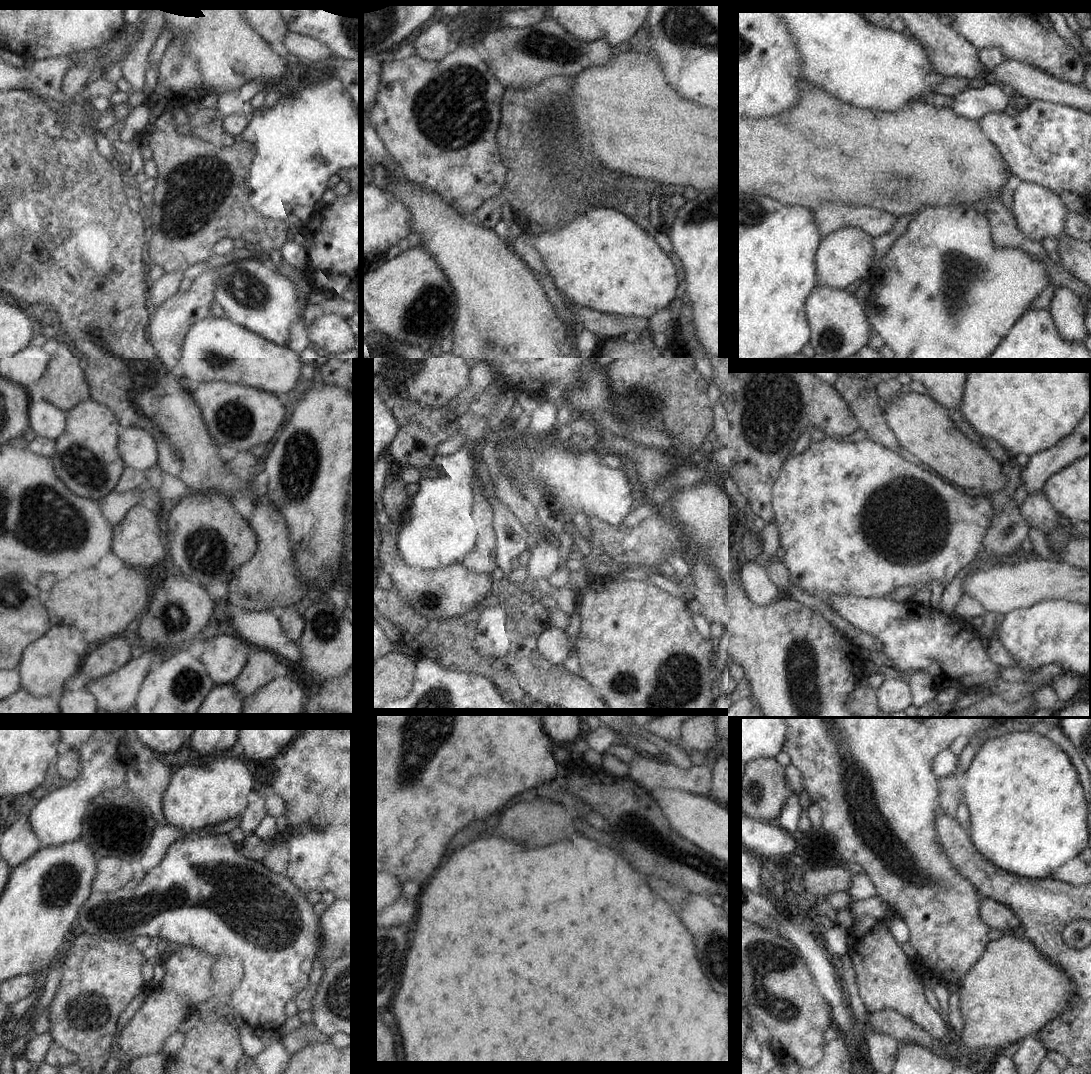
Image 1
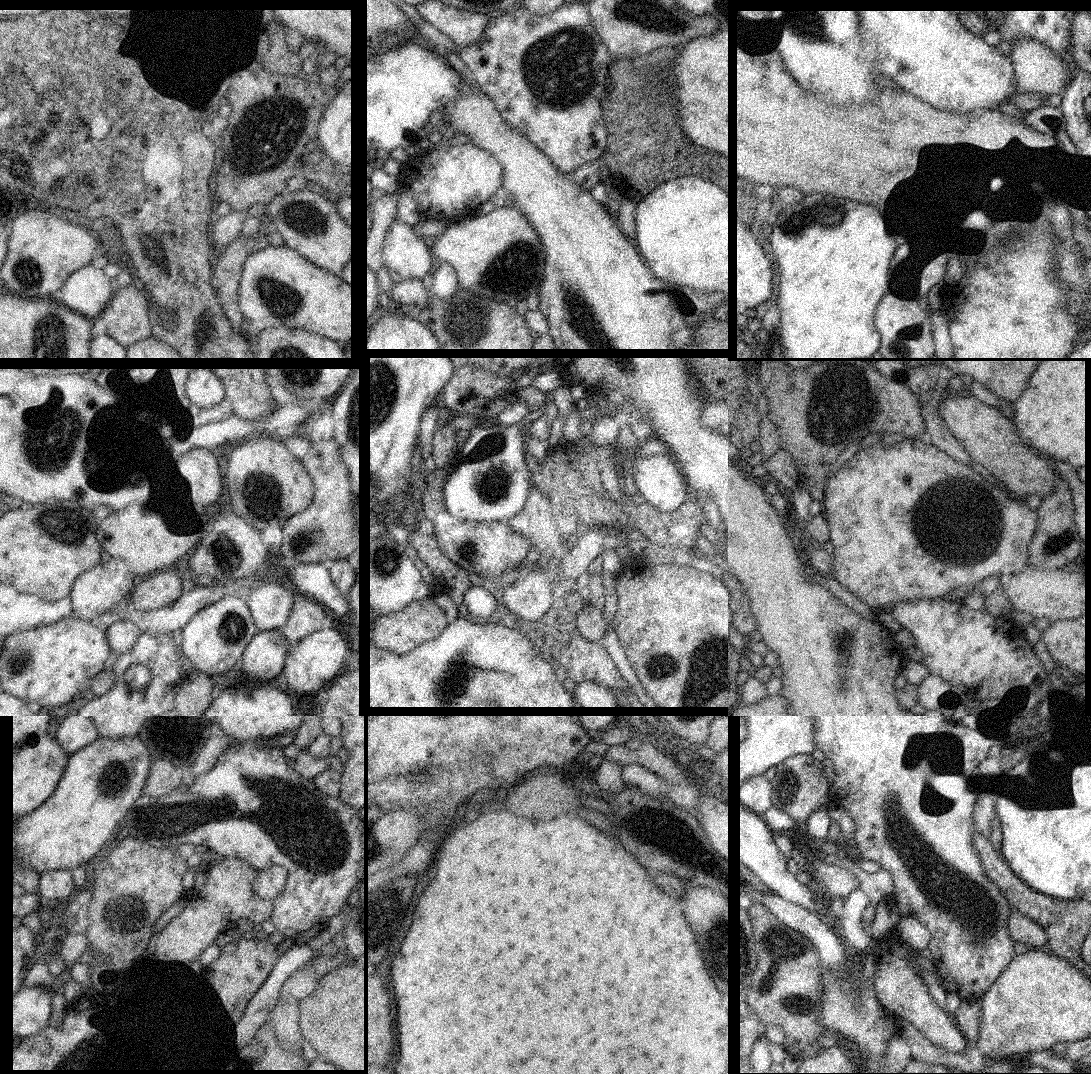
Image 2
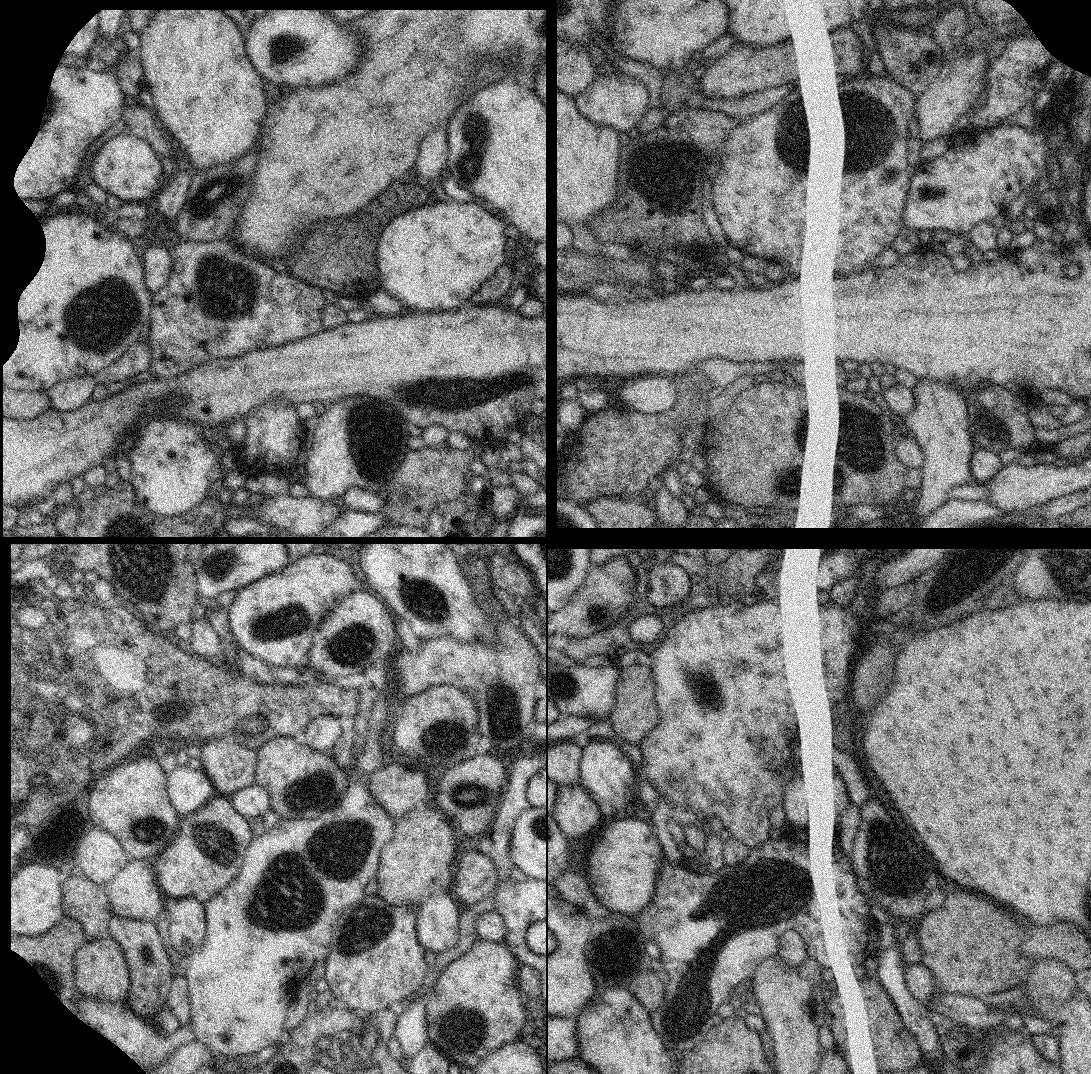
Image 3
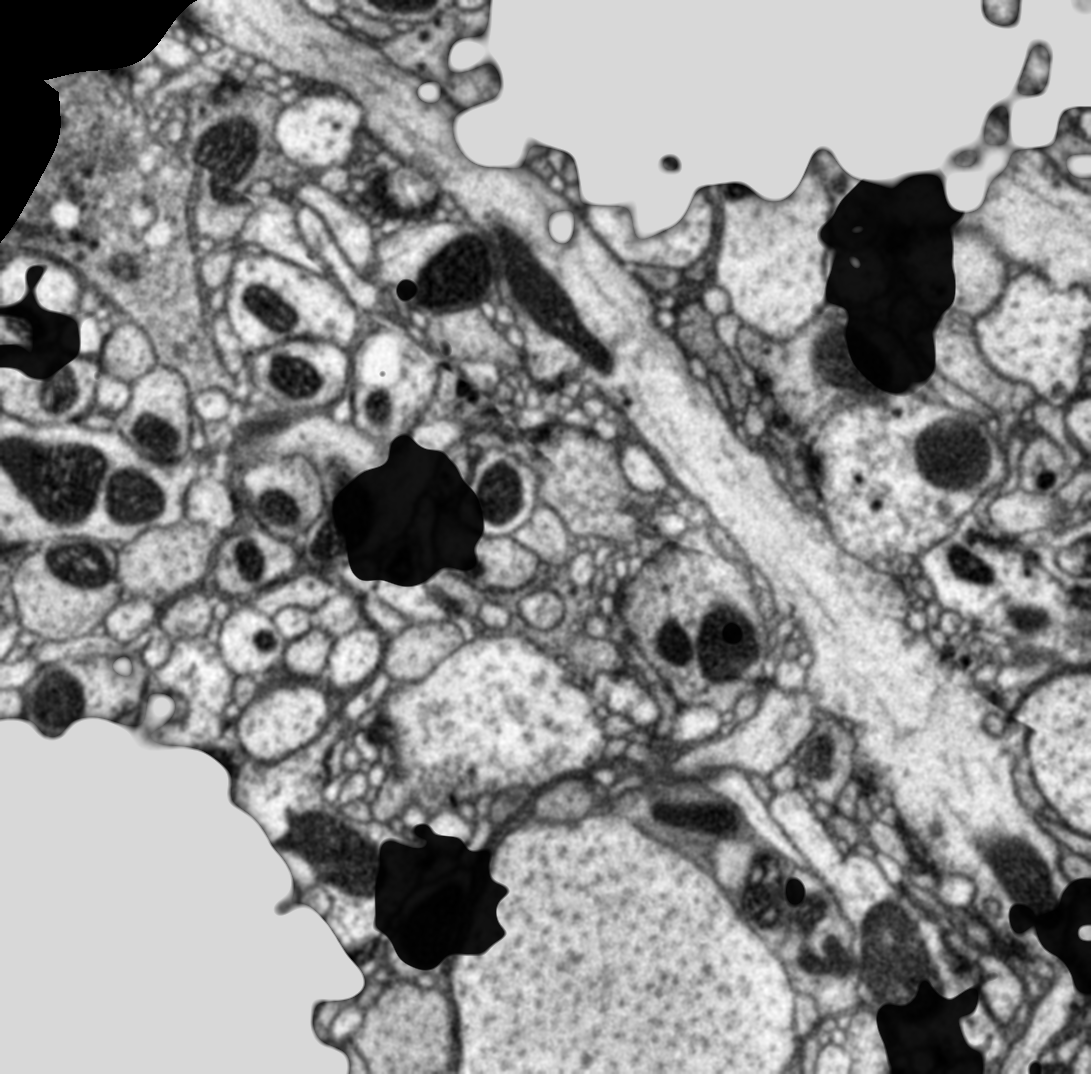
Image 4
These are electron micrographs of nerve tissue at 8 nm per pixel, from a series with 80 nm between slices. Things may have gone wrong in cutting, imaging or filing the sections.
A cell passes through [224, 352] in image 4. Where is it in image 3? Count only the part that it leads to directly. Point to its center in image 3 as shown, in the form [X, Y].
[248, 661]

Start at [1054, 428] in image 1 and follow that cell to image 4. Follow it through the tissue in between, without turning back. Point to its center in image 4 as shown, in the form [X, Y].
[1034, 335]

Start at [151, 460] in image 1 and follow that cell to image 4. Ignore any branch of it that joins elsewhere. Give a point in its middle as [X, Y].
[213, 405]

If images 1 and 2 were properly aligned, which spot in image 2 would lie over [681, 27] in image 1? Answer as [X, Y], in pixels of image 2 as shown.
[800, 27]

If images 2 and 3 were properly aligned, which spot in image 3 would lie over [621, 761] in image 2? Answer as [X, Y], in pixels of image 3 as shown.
[881, 574]

